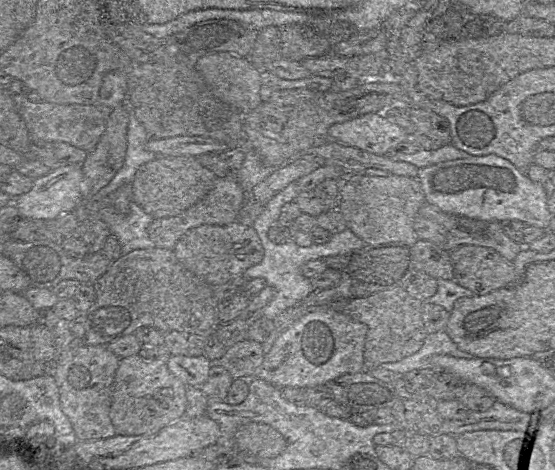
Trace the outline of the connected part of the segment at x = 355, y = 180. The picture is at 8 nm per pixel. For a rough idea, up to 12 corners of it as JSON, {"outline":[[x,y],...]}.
{"outline":[[352,174],[338,209],[366,245],[418,241],[414,177]]}

